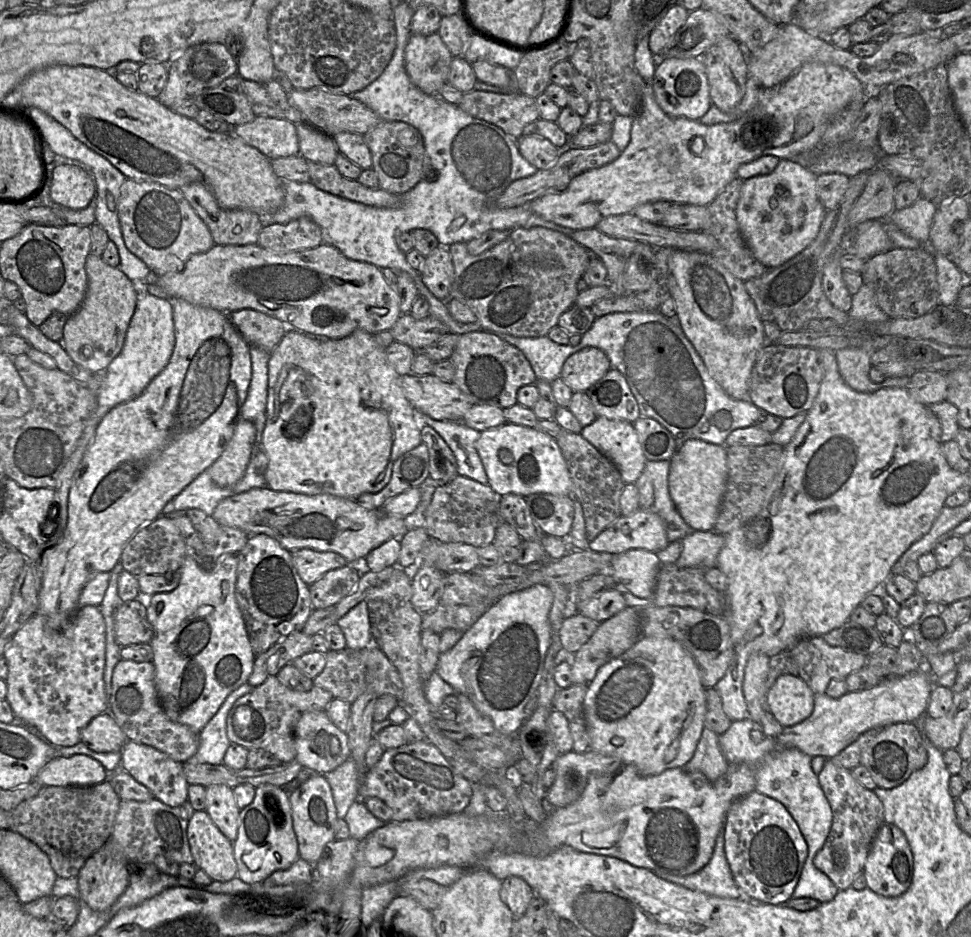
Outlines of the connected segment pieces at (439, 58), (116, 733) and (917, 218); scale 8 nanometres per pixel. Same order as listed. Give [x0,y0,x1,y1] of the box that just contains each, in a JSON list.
[[405,32,453,96],[81,711,127,753],[885,197,938,243]]

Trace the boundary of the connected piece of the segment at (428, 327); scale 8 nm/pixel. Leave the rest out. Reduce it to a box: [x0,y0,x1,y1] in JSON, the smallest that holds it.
[389,313,450,352]

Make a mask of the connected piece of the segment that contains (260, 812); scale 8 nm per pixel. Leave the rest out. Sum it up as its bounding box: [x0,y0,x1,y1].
[233,784,299,885]

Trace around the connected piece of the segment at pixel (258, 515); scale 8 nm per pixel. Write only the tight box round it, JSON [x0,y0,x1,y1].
[211,487,409,563]

